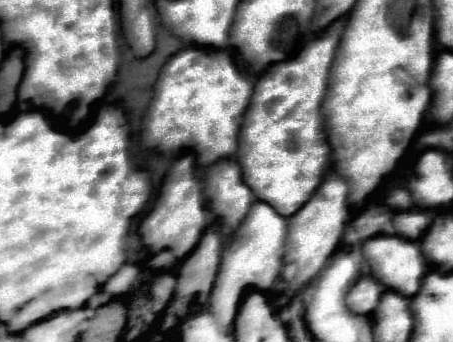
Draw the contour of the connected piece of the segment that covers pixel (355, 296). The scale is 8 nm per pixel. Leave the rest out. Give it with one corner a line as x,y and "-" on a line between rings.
370,275
368,277
362,277
346,295
346,305
352,313
358,313
358,315
370,315
382,293
384,293
384,285
380,285
378,281
374,281

